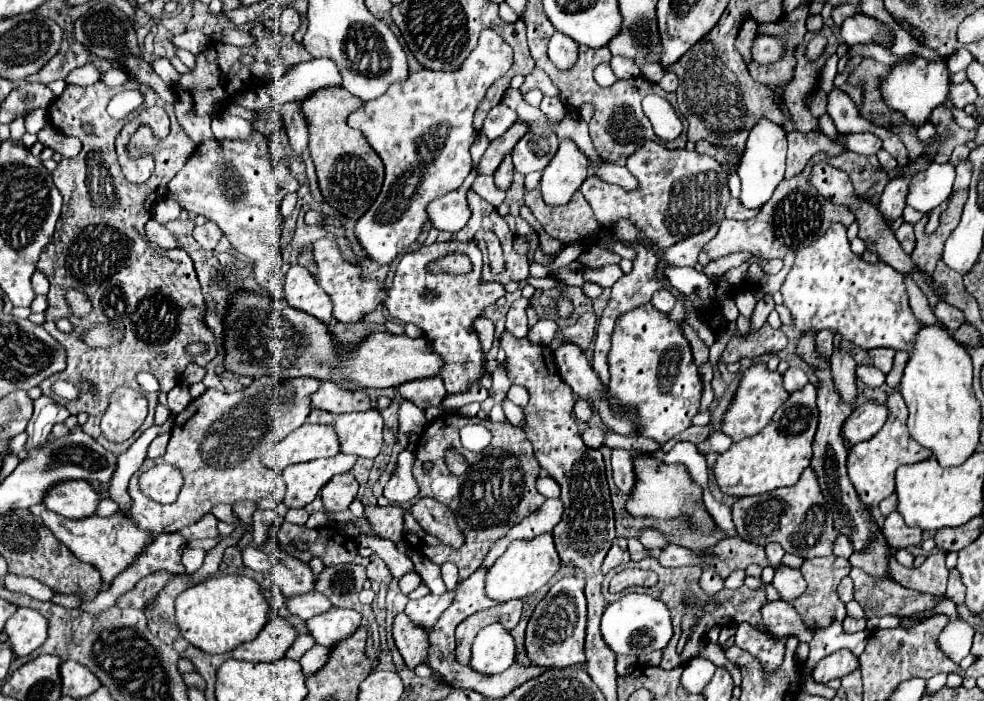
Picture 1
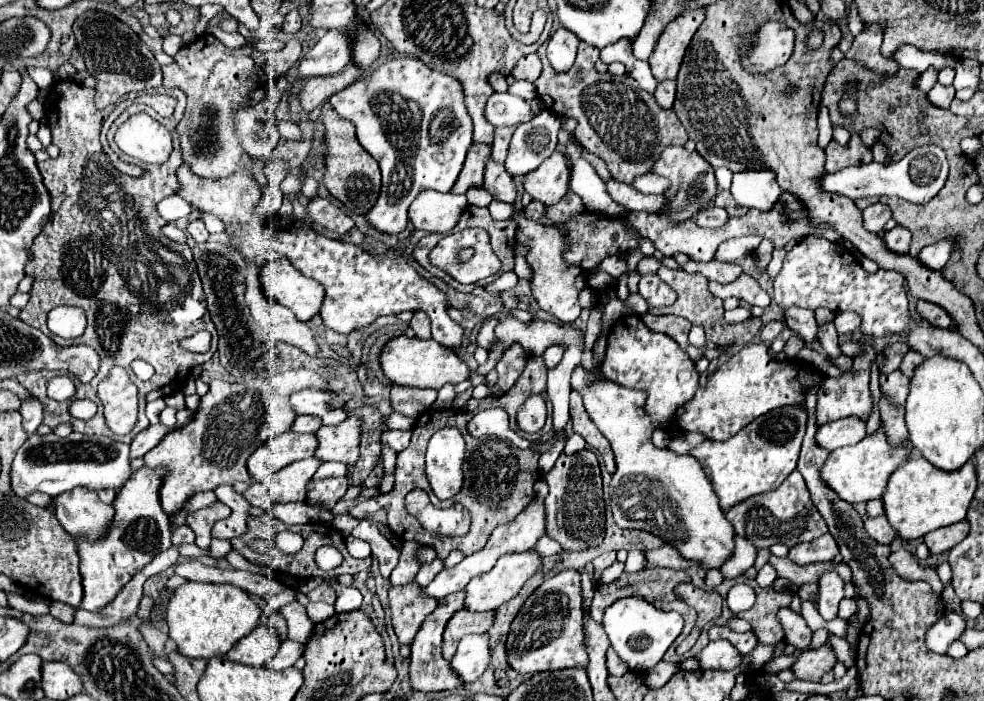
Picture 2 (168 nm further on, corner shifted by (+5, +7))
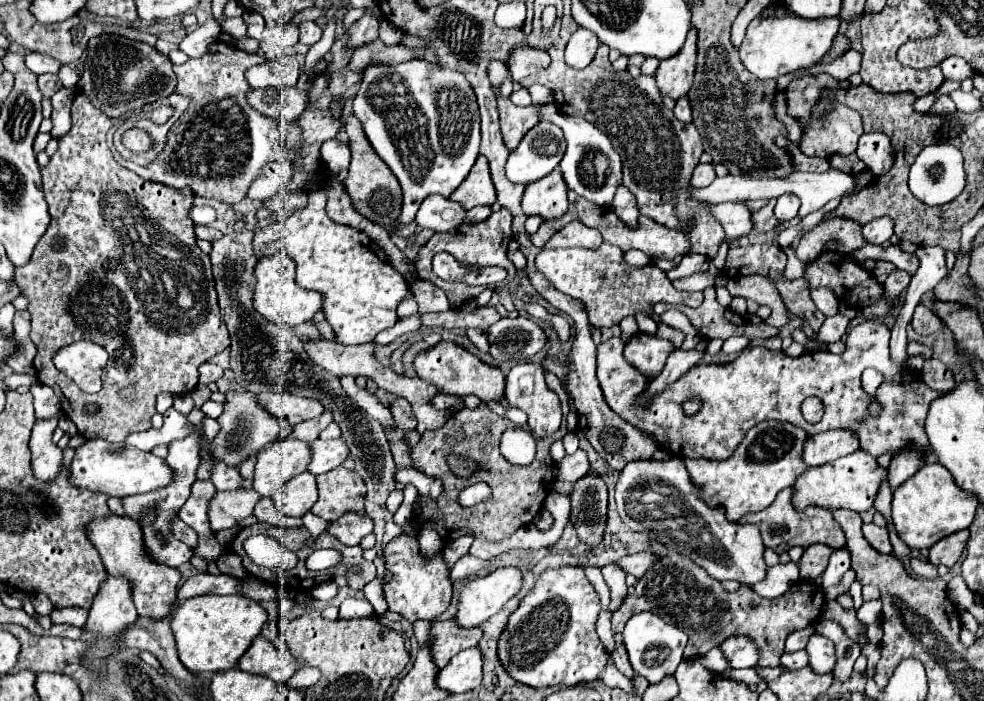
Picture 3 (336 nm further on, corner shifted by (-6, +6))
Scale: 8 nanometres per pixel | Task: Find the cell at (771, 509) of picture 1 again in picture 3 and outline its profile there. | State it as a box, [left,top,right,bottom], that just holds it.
[739,490,845,554]

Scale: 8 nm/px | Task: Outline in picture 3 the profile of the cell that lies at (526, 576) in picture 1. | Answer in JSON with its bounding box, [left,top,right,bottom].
[455,568,523,628]

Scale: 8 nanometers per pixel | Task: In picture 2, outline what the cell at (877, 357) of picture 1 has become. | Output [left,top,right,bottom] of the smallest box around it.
[880,343,908,373]

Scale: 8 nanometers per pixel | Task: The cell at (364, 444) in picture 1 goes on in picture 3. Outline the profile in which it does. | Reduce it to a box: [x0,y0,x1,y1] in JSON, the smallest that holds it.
[307,438,349,476]

